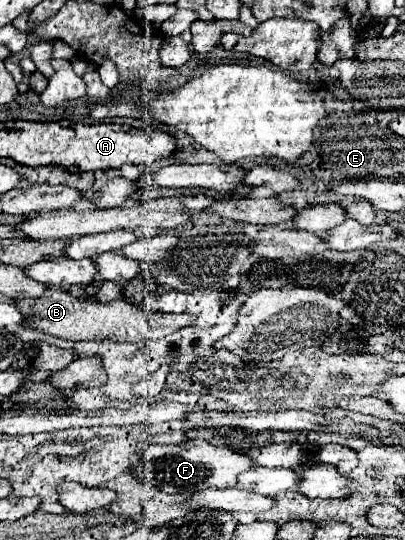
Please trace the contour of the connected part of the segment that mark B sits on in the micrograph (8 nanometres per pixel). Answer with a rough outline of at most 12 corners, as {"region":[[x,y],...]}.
{"region":[[60,288],[16,300],[32,330],[62,340],[158,340],[190,314]]}

